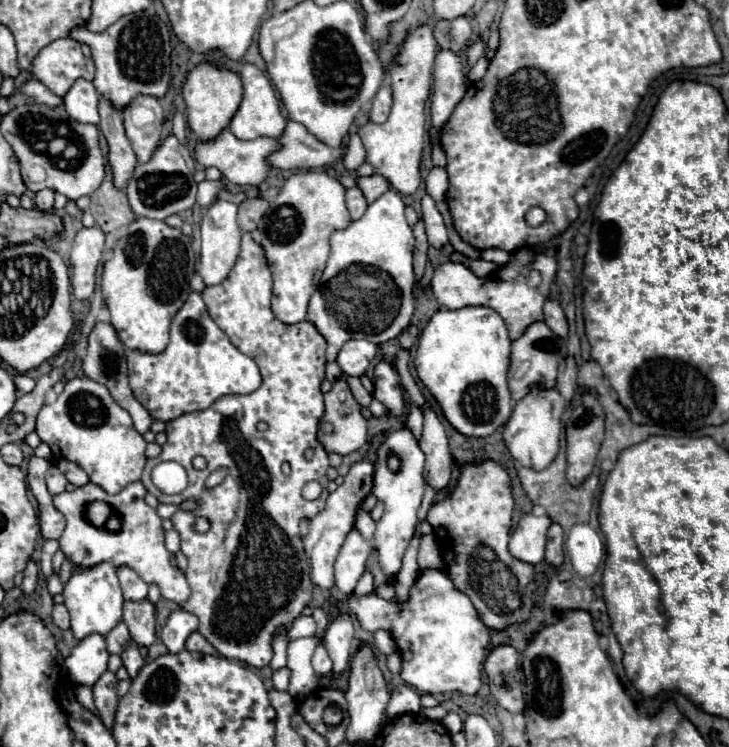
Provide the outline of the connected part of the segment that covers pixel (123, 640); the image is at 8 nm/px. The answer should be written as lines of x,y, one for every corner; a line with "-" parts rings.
120,622
108,636
106,636
106,650
110,652
110,654
120,654
126,646
128,646
128,640
130,636
128,636
128,628
126,628
126,624
124,622

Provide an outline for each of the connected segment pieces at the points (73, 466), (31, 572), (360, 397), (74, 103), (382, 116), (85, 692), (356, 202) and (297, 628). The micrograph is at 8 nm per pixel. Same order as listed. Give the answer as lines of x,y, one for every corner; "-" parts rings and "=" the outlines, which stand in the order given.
62,458
56,463
56,466
66,476
68,482
76,487
89,482
88,475
74,462
=
30,560
30,562
28,562
28,568
24,570
24,582
22,582
22,586
20,586
20,590
22,590
24,594
32,594
32,592
34,592
34,588
36,588
36,574
38,574
38,568
36,568
36,564
=
348,378
348,384
350,384
352,394
356,396
358,404
360,404
360,406
364,406
364,408
368,408
368,406
370,406
370,402
372,402
372,394
370,394
362,384
360,384
360,380
358,380
358,378
=
76,80
74,86
68,90
68,94
64,96
64,106
68,116
82,124
98,124
100,122
98,98
100,94
96,92
92,82
=
384,84
372,100
370,120
376,124
382,124
388,118
390,108
392,108
392,88
390,88
390,84
=
80,685
76,691
76,699
80,704
82,704
82,706
91,712
94,712
96,716
100,717
99,712
96,710
92,690
90,687
=
348,188
346,190
346,204
348,204
352,220
358,220
368,208
368,202
366,202
364,194
360,192
360,188
=
300,616
296,624
288,630
288,642
304,638
304,636
314,636
316,634
316,622
312,616

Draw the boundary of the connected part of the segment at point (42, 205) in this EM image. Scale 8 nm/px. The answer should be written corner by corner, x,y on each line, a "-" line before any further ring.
40,190
40,192
36,192
34,204
36,204
38,210
50,212
52,210
52,204
54,204
54,190

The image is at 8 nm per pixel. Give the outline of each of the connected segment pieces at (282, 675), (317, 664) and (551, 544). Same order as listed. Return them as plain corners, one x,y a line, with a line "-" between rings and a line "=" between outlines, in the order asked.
282,668
282,670
276,670
274,676
274,688
276,690
288,690
288,680
290,680
290,670
288,668
=
318,644
316,652
314,652
314,656
312,656
312,666
314,666
316,674
328,676
328,678
330,678
330,672
332,672
332,660
330,660
330,656
328,656
328,652
326,652
326,648
324,648
322,644
=
552,524
548,528
546,562
552,566
560,566
564,562
564,532
562,532
560,524

